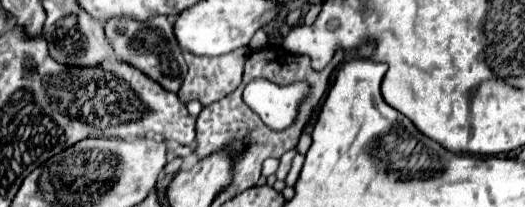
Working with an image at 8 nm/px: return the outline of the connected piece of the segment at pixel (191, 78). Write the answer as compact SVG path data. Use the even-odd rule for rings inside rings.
M241 47L241 49L235 49L233 53L225 53L221 57L193 57L193 53L183 53L187 65L189 65L189 73L179 89L179 99L183 103L189 103L193 99L201 101L203 105L211 105L223 97L227 97L229 93L233 93L239 83L241 83L241 75L243 75L243 67L245 67L245 61L249 57L249 49L247 47Z

